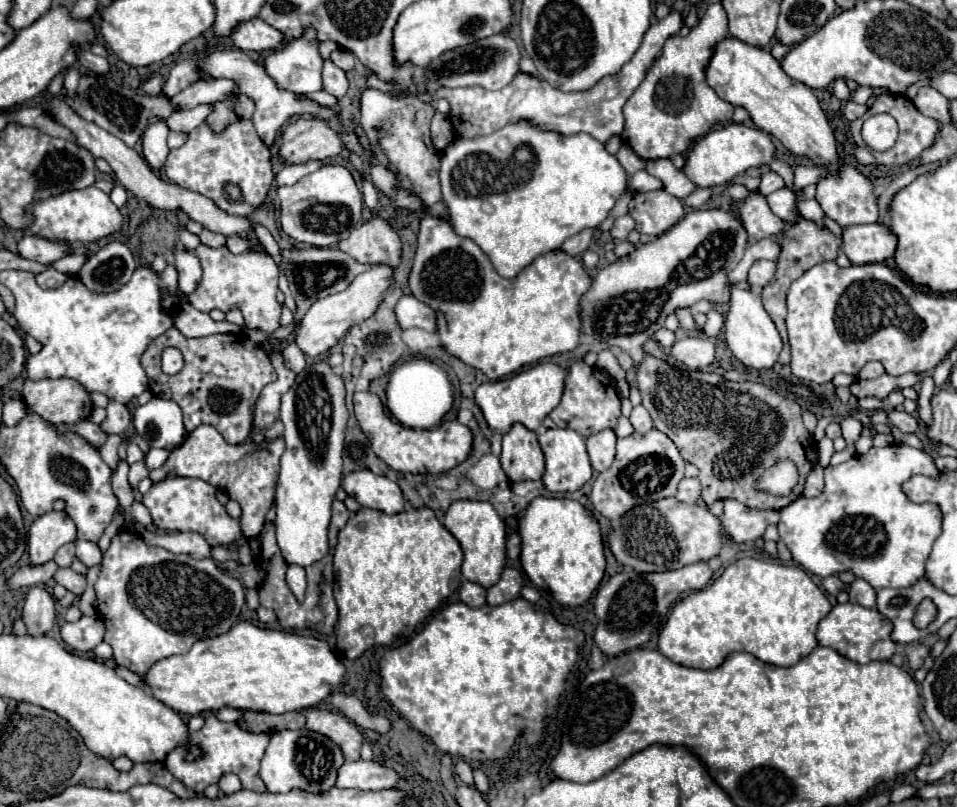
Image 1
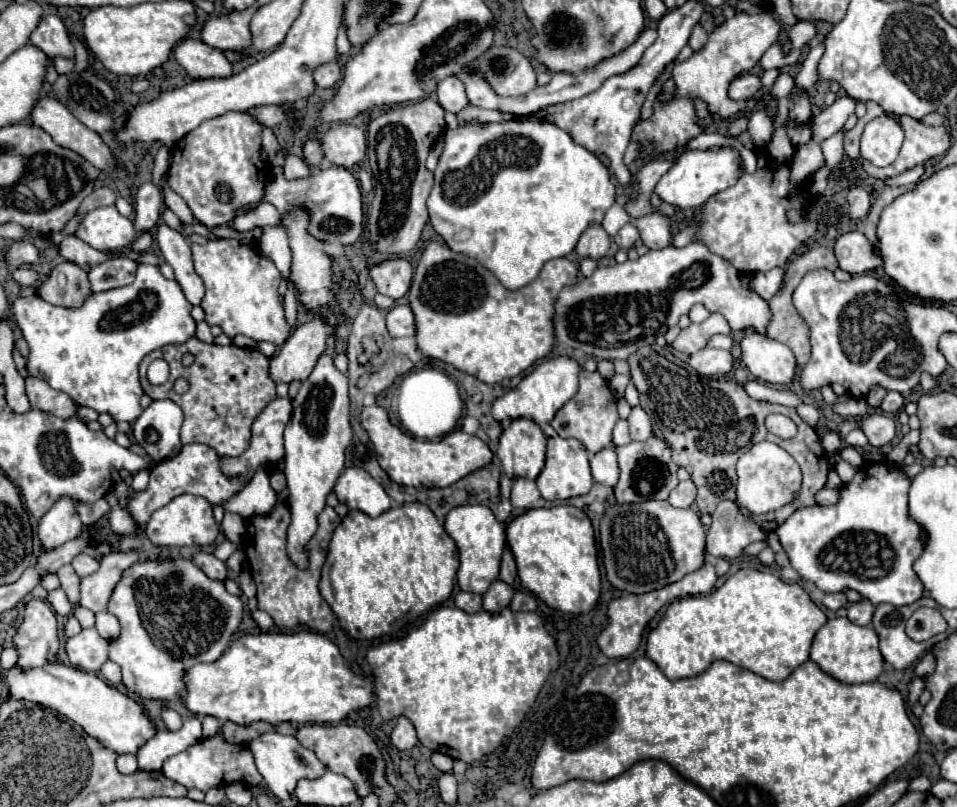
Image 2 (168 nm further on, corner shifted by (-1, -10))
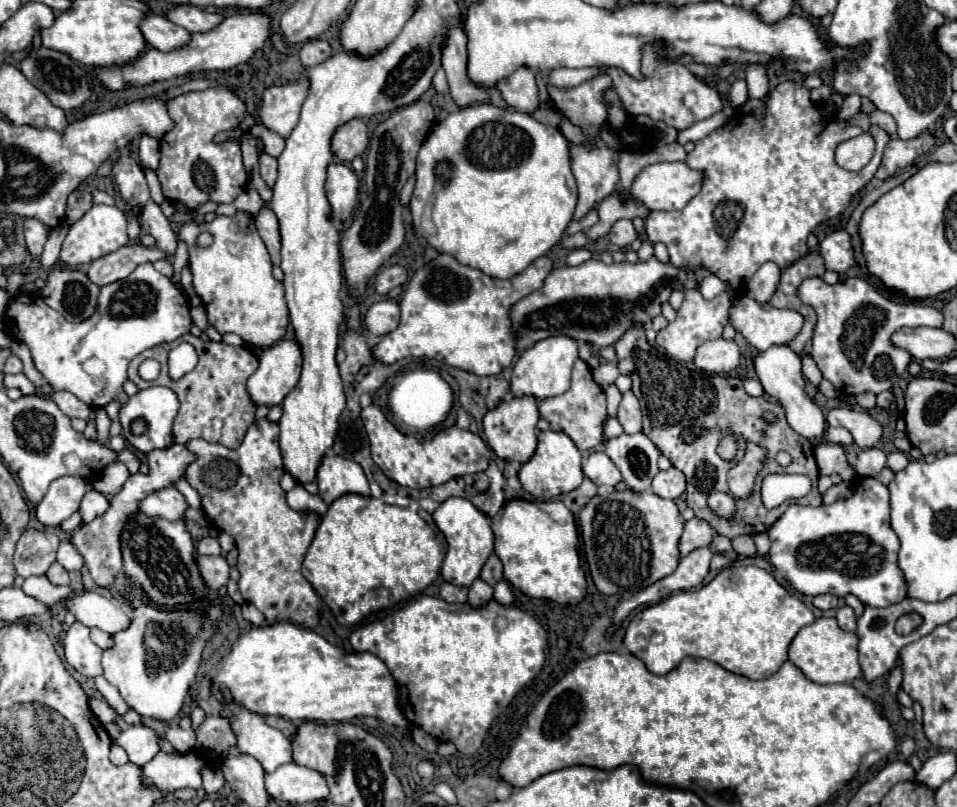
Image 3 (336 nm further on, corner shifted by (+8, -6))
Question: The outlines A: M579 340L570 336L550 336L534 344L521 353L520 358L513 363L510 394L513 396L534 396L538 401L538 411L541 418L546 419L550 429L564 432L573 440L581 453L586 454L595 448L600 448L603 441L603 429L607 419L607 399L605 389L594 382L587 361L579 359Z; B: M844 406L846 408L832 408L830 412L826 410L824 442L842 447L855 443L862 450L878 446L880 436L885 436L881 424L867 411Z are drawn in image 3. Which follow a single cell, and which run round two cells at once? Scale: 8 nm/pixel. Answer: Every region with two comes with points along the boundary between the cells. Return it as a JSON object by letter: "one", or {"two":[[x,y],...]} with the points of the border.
{"A":{"two":[[578,358],[572,365],[570,382],[567,389],[562,393],[544,397],[538,401]]},"B":{"two":[[827,427],[843,427],[851,435],[854,442]]}}

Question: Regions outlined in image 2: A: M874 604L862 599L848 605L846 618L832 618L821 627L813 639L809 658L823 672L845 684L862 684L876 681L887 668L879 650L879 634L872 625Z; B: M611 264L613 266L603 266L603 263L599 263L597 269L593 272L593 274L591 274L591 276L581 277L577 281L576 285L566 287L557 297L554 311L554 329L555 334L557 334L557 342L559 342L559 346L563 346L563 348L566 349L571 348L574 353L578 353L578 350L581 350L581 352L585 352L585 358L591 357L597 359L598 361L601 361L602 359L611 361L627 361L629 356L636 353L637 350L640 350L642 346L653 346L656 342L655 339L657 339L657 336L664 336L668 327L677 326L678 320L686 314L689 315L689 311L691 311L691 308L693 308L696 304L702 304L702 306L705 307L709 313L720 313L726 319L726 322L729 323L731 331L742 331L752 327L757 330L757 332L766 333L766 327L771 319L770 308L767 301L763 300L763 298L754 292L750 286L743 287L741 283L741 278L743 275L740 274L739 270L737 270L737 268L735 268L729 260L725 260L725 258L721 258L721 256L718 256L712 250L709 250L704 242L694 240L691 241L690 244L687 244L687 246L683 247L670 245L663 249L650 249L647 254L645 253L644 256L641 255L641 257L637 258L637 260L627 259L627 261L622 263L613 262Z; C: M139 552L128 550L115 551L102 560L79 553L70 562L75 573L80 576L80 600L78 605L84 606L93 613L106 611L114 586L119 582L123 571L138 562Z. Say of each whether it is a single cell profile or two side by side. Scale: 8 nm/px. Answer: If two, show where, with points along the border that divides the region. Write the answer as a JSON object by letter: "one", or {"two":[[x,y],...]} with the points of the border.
{"A":{"two":[[846,618],[848,617],[853,622],[861,625],[871,625]]},"B":"one","C":{"two":[[100,560],[98,568],[94,572],[80,577]]}}

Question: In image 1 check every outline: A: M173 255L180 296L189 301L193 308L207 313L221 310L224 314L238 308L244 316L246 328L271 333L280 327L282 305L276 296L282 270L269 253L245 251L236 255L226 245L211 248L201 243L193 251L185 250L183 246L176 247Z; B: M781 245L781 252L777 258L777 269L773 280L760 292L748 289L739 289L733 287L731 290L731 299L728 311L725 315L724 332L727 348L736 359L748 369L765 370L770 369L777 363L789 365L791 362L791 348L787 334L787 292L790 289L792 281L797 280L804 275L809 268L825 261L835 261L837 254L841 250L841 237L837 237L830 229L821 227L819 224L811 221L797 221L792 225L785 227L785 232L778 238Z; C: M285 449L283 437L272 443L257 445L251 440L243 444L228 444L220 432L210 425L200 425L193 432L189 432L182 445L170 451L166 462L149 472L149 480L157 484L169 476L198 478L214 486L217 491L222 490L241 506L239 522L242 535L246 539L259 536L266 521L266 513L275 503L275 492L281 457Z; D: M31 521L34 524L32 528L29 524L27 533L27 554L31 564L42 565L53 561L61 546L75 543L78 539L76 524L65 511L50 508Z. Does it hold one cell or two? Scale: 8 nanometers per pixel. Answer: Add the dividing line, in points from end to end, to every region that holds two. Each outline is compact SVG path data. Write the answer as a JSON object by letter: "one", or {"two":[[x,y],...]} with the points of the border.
{"A":{"two":[[193,251],[199,259],[202,275],[198,285],[185,298]]},"B":{"two":[[759,292],[762,307],[782,341],[777,362]]},"C":"one","D":"one"}

